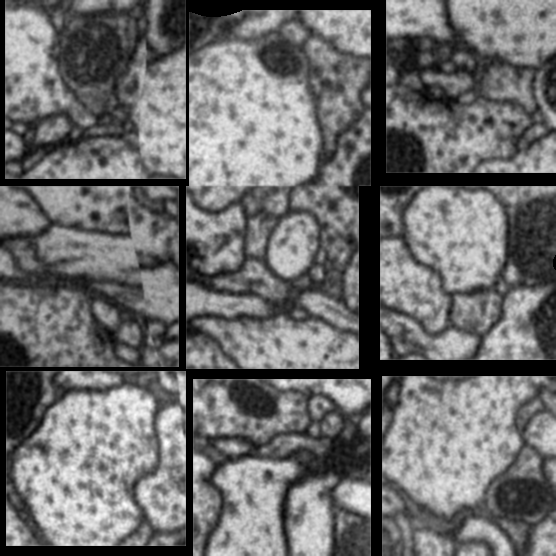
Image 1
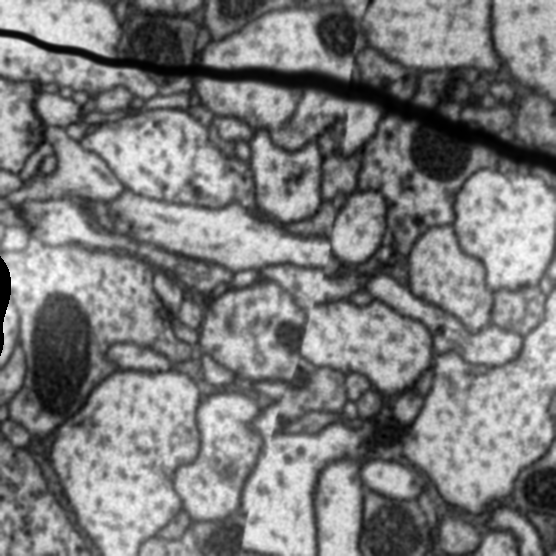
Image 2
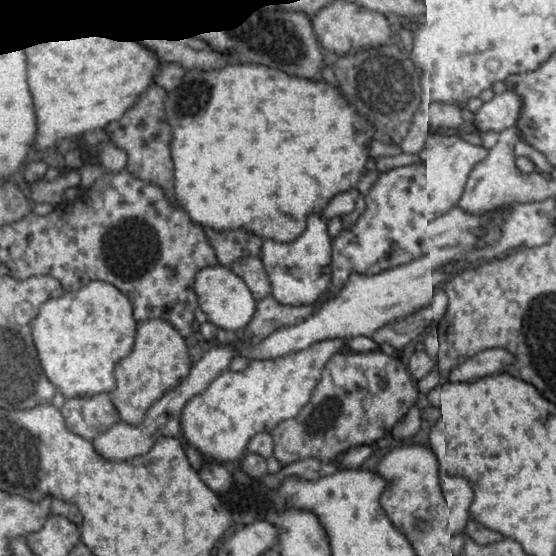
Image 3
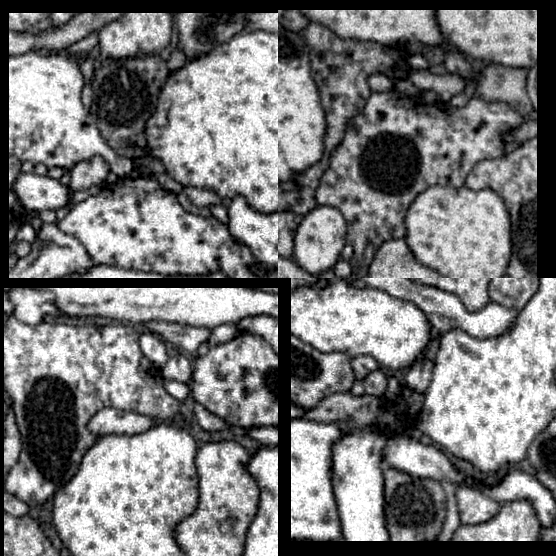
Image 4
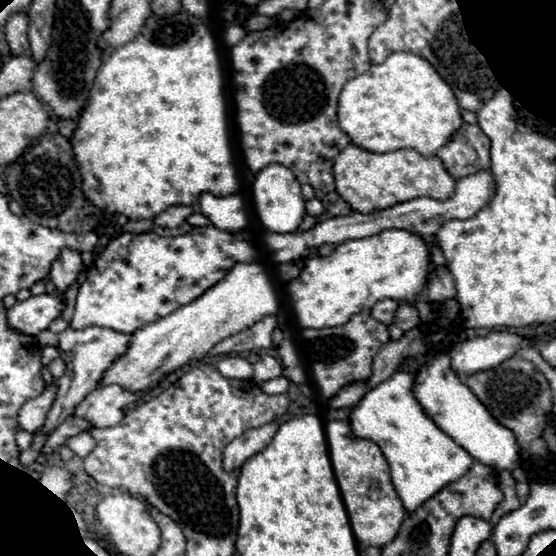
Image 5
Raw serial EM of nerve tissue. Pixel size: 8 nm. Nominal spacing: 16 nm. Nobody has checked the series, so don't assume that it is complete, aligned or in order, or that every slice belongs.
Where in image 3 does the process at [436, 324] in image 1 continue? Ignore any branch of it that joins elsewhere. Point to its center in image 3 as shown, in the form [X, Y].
[160, 361]

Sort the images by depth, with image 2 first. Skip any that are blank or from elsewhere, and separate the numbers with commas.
2, 3, 1, 5, 4

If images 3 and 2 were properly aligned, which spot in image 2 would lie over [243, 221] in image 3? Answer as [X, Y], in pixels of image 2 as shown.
[332, 112]

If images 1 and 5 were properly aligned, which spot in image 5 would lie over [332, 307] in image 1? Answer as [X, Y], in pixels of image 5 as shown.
[351, 223]

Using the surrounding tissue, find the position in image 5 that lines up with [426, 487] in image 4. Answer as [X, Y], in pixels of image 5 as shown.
[510, 368]

